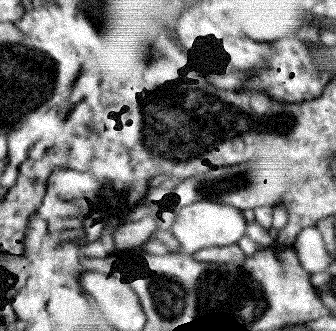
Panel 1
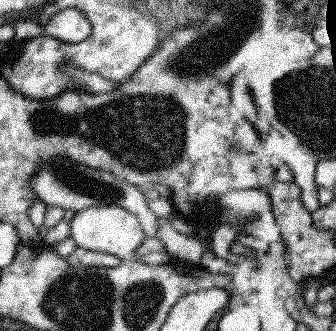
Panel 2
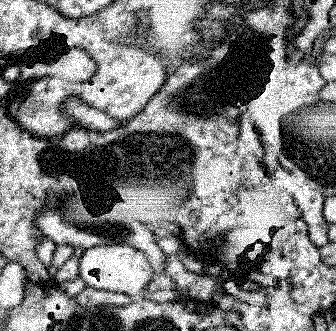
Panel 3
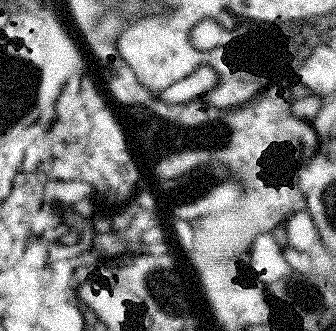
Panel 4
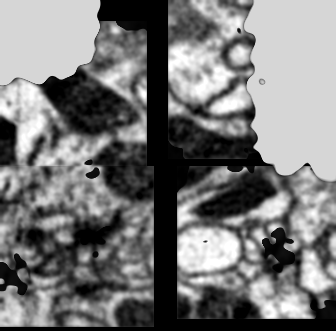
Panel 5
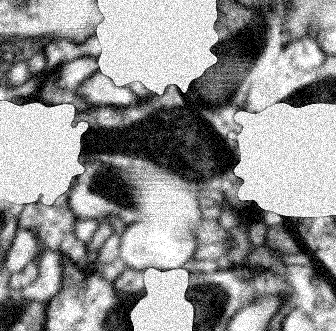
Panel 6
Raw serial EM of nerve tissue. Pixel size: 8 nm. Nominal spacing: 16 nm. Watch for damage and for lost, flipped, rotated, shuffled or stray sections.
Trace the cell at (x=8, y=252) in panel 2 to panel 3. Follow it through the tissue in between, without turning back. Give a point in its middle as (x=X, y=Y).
(x=8, y=291)

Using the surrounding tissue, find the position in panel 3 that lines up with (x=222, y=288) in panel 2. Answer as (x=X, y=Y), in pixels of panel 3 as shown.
(x=232, y=324)

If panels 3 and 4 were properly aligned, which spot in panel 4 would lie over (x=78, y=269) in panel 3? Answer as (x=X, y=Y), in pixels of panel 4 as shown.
(x=193, y=242)

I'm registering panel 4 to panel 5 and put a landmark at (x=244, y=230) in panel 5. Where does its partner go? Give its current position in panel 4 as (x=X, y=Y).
(x=196, y=220)

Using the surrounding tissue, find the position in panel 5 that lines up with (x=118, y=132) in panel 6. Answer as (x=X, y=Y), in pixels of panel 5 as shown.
(x=231, y=143)

